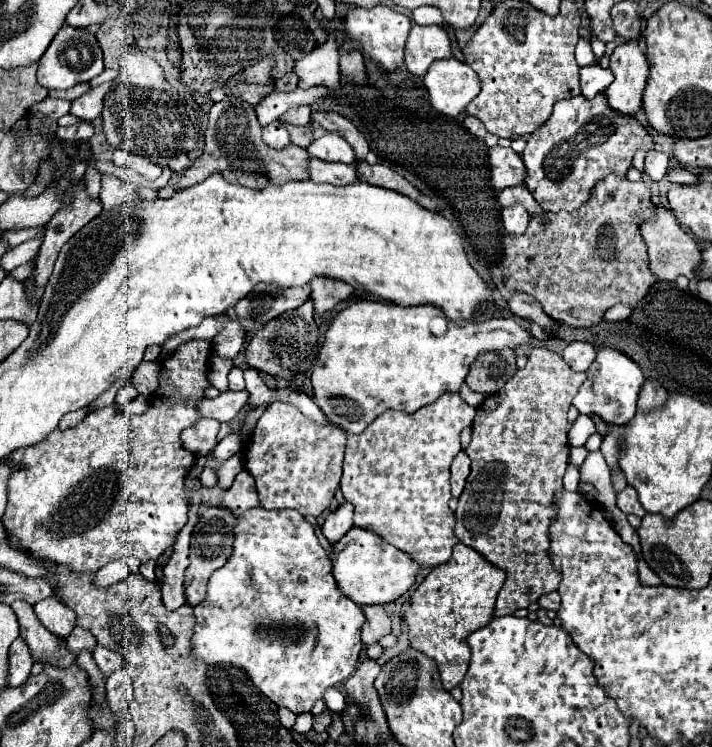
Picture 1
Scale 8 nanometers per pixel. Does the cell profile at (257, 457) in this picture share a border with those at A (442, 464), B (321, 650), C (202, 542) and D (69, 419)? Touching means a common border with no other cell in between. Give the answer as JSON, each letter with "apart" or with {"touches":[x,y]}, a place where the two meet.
{"A":{"touches":[342,462]},"B":{"touches":[283,508]},"C":"apart","D":"apart"}

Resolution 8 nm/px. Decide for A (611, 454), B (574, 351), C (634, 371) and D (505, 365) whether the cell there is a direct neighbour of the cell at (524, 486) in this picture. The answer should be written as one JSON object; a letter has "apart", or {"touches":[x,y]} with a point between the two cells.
{"A":"apart","B":{"touches":[570,366]},"C":{"touches":[579,387]},"D":{"touches":[503,385]}}

